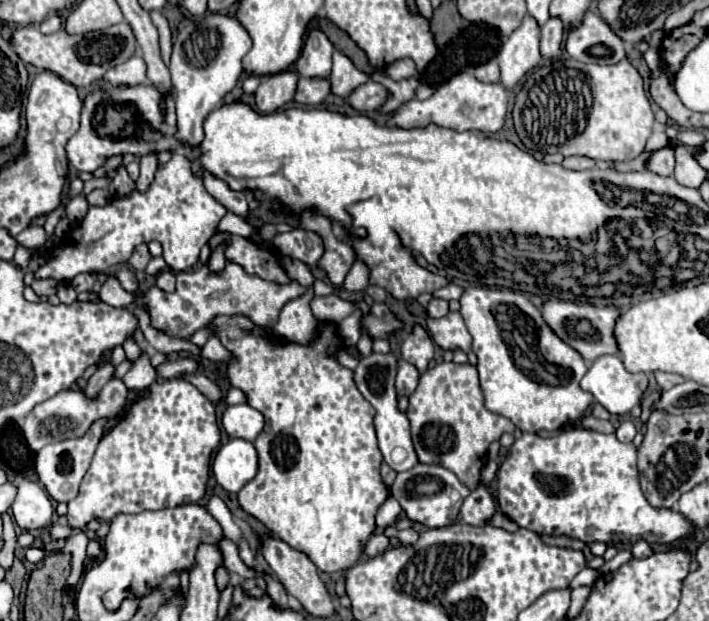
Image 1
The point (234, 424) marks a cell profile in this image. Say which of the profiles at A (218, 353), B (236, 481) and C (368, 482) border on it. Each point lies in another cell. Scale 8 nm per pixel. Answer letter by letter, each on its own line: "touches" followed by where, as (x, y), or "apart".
A: apart
B: touches (242, 438)
C: touches (261, 414)

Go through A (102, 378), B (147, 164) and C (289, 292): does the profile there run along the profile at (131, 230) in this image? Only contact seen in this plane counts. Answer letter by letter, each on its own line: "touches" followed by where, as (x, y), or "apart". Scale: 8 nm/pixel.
A: apart
B: touches (150, 182)
C: touches (197, 261)

